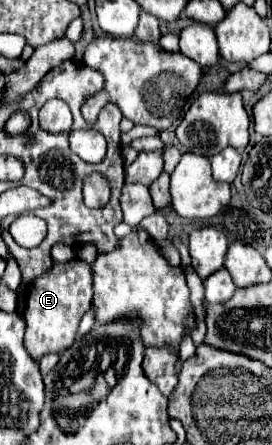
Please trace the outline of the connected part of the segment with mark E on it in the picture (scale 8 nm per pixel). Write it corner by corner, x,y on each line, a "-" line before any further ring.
78,258
66,264
56,264
48,274
42,274
36,282
28,284
22,318
26,320
24,346
30,358
40,360
46,354
62,354
72,346
80,318
92,304
92,294
92,268

